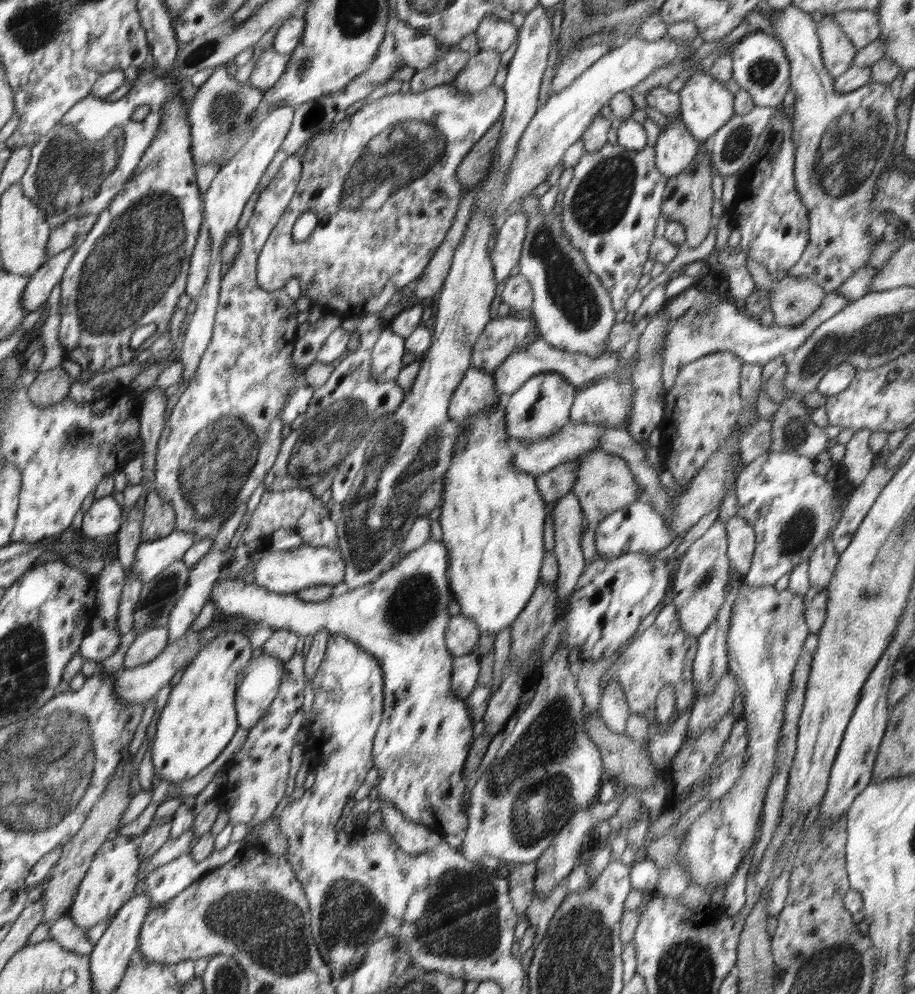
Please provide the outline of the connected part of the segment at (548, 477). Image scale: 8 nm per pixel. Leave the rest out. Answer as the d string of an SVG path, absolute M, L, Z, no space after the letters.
M568 460L537 476L536 486L545 503L558 500L573 490L578 467L578 461Z

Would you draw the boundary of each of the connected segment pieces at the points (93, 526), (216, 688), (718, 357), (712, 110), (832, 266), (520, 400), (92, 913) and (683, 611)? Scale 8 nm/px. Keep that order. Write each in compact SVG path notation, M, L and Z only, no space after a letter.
M113 495L95 499L91 509L83 516L81 533L84 538L100 539L116 535L122 524L121 505Z
M240 632L222 633L212 639L184 669L158 718L151 757L154 775L171 783L184 782L212 764L239 728L235 692L242 670L252 660L250 639Z
M728 351L713 352L685 364L664 396L659 456L663 468L679 486L687 486L693 476L731 437L741 413L740 379L743 360Z
M699 64L694 65L694 74L688 80L688 83L684 88L678 92L680 99L680 108L682 120L684 120L684 125L688 128L688 131L694 136L698 142L709 140L710 137L714 136L714 133L718 133L720 128L724 124L728 123L728 120L731 120L734 117L734 95L727 89L726 85L714 80L713 76L710 76L709 73L696 72L695 67Z
M789 4L782 10L772 10L768 13L777 39L783 44L789 59L789 89L795 94L794 126L792 141L794 141L794 181L796 191L801 197L803 205L809 210L809 238L810 242L801 258L794 264L787 274L802 279L810 279L821 286L826 294L836 291L860 268L868 265L870 255L878 244L869 233L869 226L876 216L871 209L874 198L874 187L882 170L888 162L880 162L880 158L890 156L890 148L898 134L898 120L896 106L898 96L891 89L890 84L868 82L850 92L842 93L834 90L834 77L830 76L821 59L821 48L817 35L817 23L811 13Z
M539 372L510 395L505 406L507 435L517 442L532 444L558 432L569 420L569 412L579 389L557 372Z
M102 848L102 852L98 852L98 860L93 860L93 867L89 868L86 876L82 878L80 886L78 886L77 894L73 900L72 910L68 914L72 917L74 924L83 928L87 932L98 922L112 918L121 906L134 895L133 892L137 888L140 868L140 857L136 858L134 854L114 854L114 848Z
M715 521L698 540L695 540L688 547L679 560L678 572L676 572L674 584L672 584L672 593L674 593L672 603L678 612L682 631L692 641L695 641L710 627L712 622L716 621L718 611L726 599L726 589L728 589L731 580L737 580L738 583L744 584L743 578L739 578L729 565L727 544L725 524L721 521L718 523Z

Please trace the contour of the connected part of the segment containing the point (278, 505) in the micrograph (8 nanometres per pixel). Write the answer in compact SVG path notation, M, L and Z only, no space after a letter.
M290 488L278 492L266 490L260 499L258 507L252 513L247 528L241 537L241 542L248 544L252 540L262 539L280 528L291 529L302 537L301 546L327 546L337 548L337 522L330 519L328 507L322 505L320 497L314 497L307 488Z

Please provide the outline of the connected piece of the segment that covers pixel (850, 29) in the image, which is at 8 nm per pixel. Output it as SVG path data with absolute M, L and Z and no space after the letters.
M844 10L835 13L835 19L858 51L879 38L879 18L875 11Z

